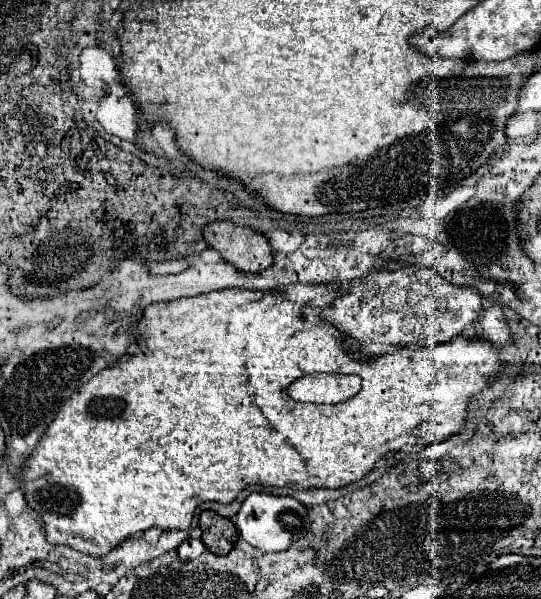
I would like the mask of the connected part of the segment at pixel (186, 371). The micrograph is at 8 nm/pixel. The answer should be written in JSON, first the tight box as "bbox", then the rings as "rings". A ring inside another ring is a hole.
{"bbox":[20,283,510,555],"rings":[[[294,283],[294,285],[286,285],[286,287],[278,287],[278,289],[264,289],[264,291],[250,291],[250,289],[224,289],[224,291],[212,291],[212,293],[204,293],[204,295],[196,295],[196,297],[186,297],[186,299],[178,299],[178,301],[170,301],[170,303],[152,303],[150,307],[146,307],[144,311],[144,319],[140,323],[140,339],[138,339],[138,347],[140,351],[138,353],[130,353],[120,365],[112,365],[112,367],[106,367],[102,369],[98,375],[94,375],[94,379],[90,379],[86,385],[82,385],[78,389],[78,393],[74,393],[58,411],[54,423],[50,423],[50,427],[46,429],[46,435],[40,439],[38,447],[34,449],[34,455],[30,455],[30,459],[26,461],[22,473],[20,473],[20,479],[24,481],[24,499],[26,503],[30,505],[30,509],[34,509],[34,513],[38,515],[40,513],[40,519],[44,523],[44,531],[46,531],[46,537],[50,543],[64,543],[64,545],[70,545],[82,553],[88,553],[88,555],[106,555],[110,553],[118,543],[122,543],[124,539],[128,539],[130,535],[134,533],[140,533],[140,531],[146,531],[150,527],[158,527],[162,531],[166,529],[188,529],[190,527],[190,521],[192,521],[192,515],[194,515],[194,509],[204,503],[204,501],[218,501],[218,503],[232,503],[236,499],[236,495],[248,487],[248,485],[268,485],[268,487],[290,487],[290,489],[340,489],[344,485],[350,485],[354,481],[360,481],[364,475],[368,475],[376,461],[382,459],[386,453],[390,451],[400,451],[404,445],[430,445],[430,443],[440,443],[440,441],[446,441],[450,439],[452,435],[460,433],[464,427],[466,427],[466,417],[468,417],[468,405],[470,405],[470,399],[472,397],[478,397],[484,389],[490,389],[494,387],[494,383],[498,381],[498,375],[502,369],[510,367],[510,363],[502,363],[500,361],[500,347],[496,347],[494,343],[486,341],[486,339],[480,339],[480,337],[454,337],[450,339],[448,343],[442,343],[442,345],[432,345],[432,347],[420,347],[420,349],[408,349],[408,347],[396,347],[394,353],[382,353],[382,355],[372,355],[362,359],[356,355],[356,351],[352,349],[352,341],[348,339],[346,333],[338,331],[338,327],[334,327],[332,323],[328,323],[326,319],[322,319],[318,313],[326,307],[332,305],[334,297],[338,295],[338,287],[332,287],[332,285],[316,285],[316,283]],[[354,369],[358,369],[358,375],[362,377],[362,389],[342,401],[342,403],[336,403],[336,405],[314,405],[314,403],[300,403],[300,401],[294,401],[290,399],[288,395],[288,387],[292,381],[296,381],[298,377],[304,377],[304,375],[310,375],[312,371],[336,371],[336,373],[354,373]]]}

